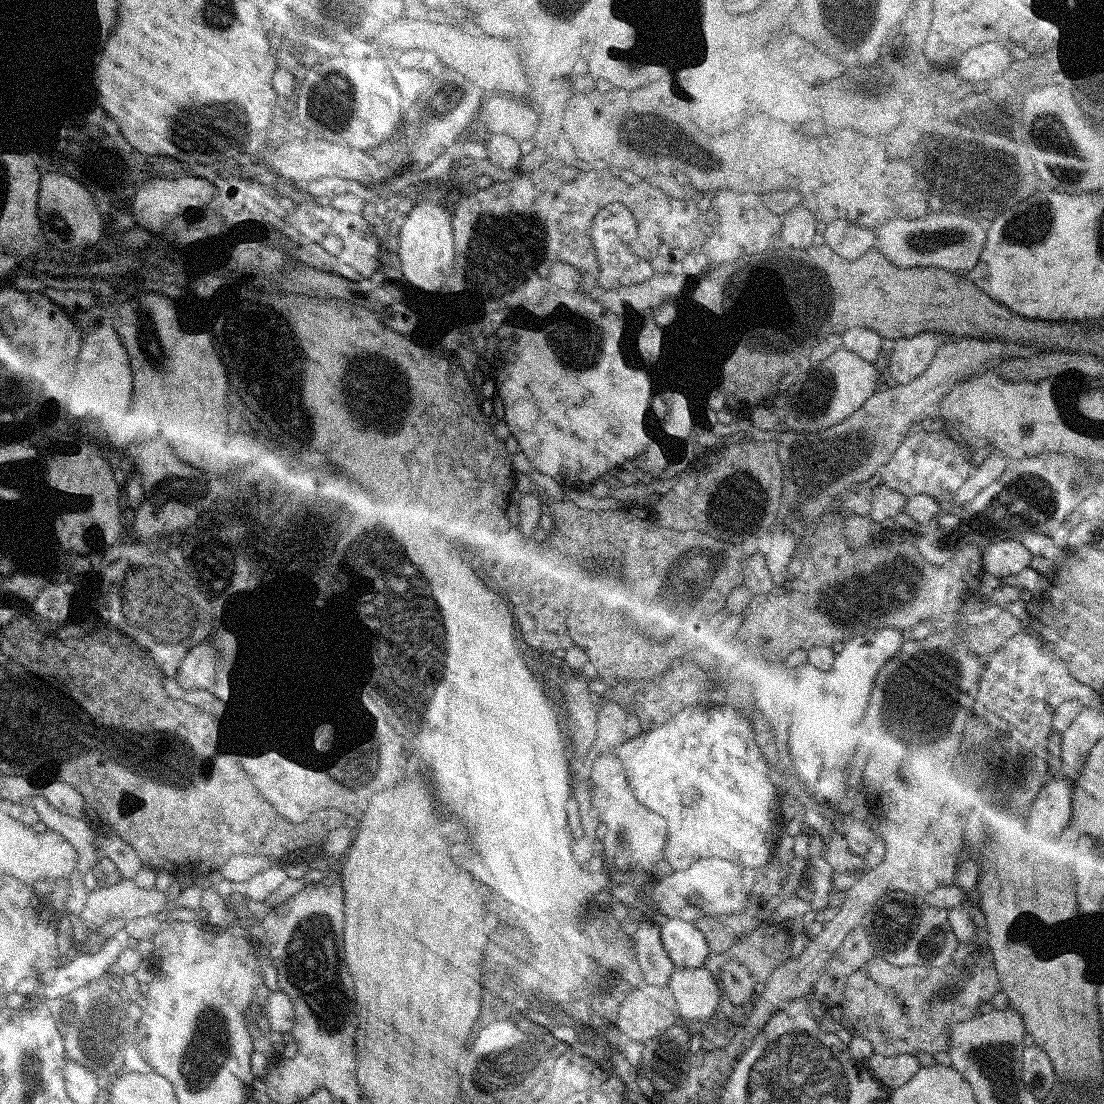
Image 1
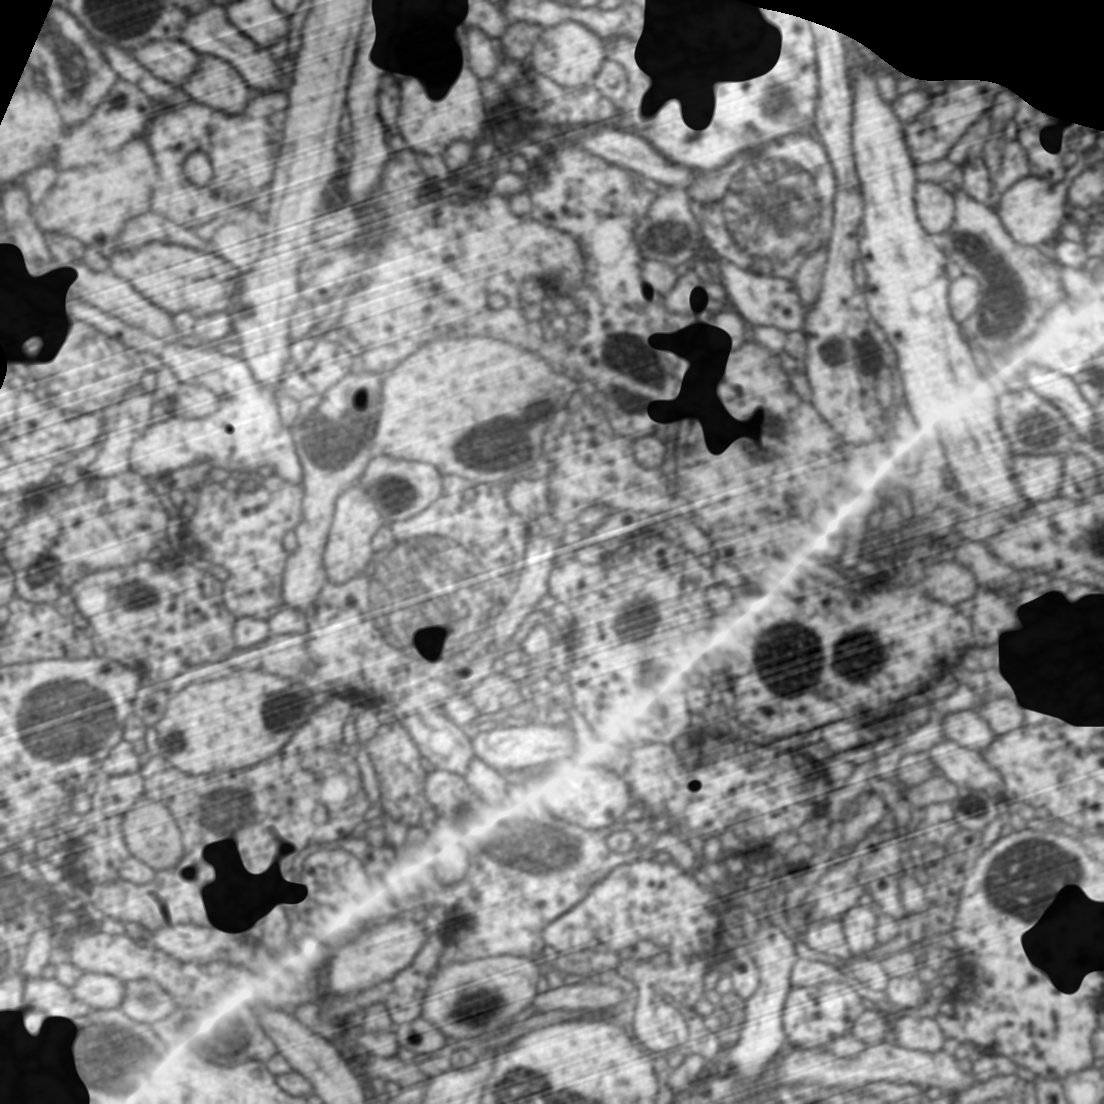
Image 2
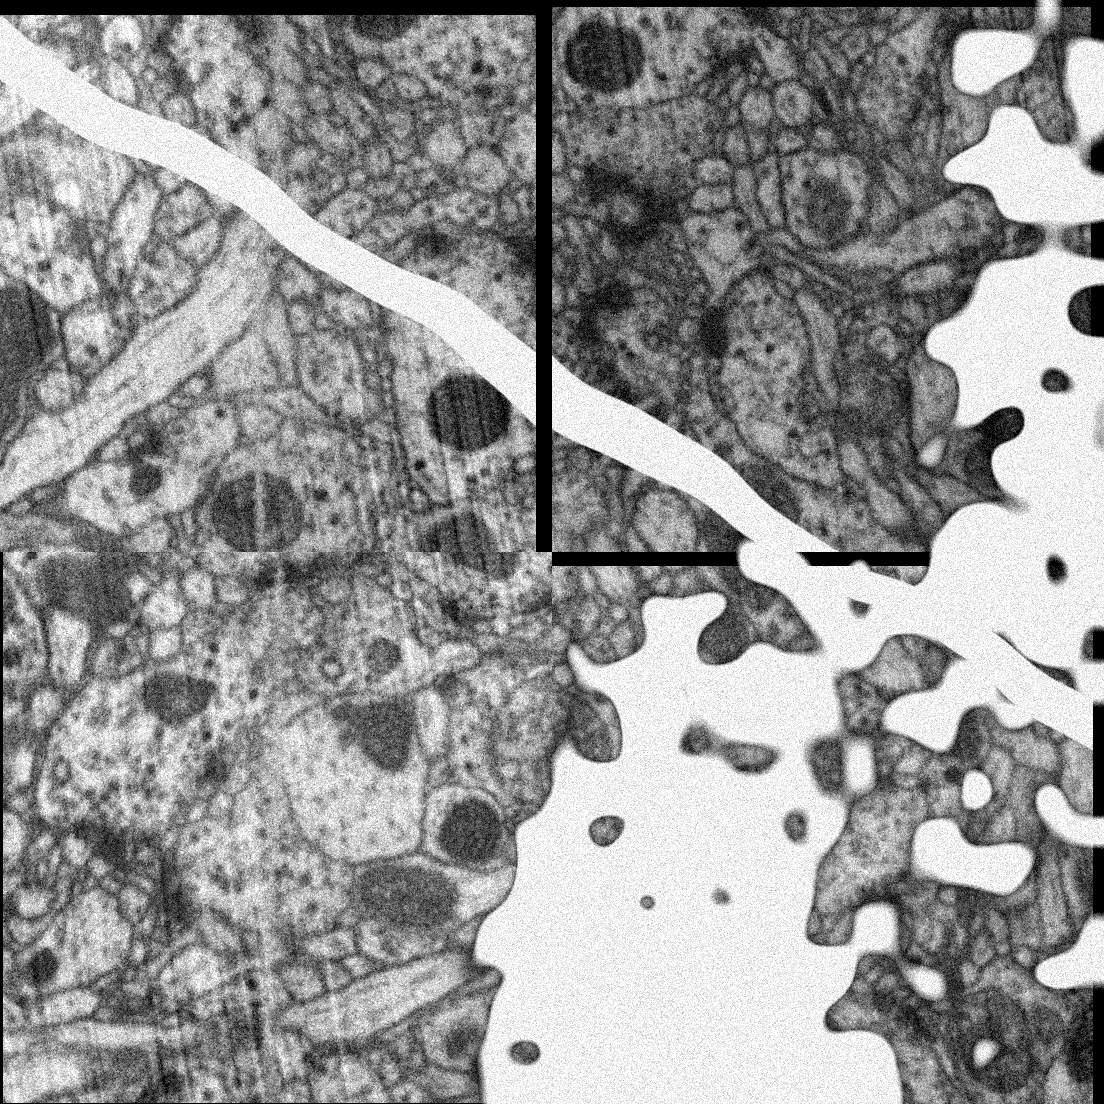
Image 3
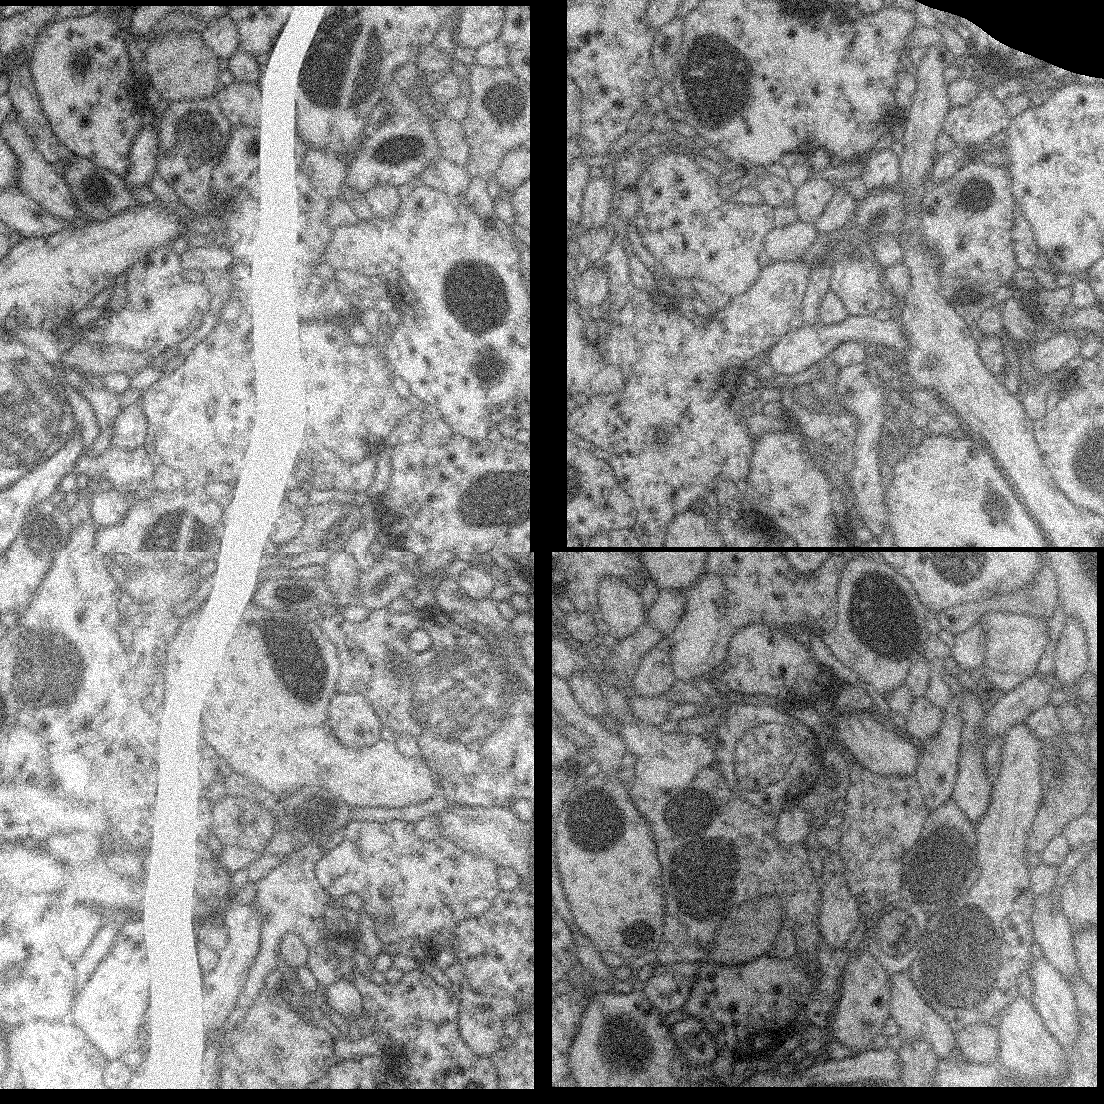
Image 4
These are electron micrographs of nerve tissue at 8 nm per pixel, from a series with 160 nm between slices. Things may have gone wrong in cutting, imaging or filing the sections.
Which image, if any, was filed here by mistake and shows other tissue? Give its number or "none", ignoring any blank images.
1

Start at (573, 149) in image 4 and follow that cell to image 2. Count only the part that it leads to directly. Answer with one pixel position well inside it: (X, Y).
(1004, 716)

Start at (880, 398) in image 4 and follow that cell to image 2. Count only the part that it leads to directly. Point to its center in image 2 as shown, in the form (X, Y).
(595, 997)

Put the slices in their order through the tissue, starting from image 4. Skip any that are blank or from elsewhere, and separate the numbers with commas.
4, 2, 3

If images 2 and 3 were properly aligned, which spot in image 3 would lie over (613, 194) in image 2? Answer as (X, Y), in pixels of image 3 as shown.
(109, 731)

